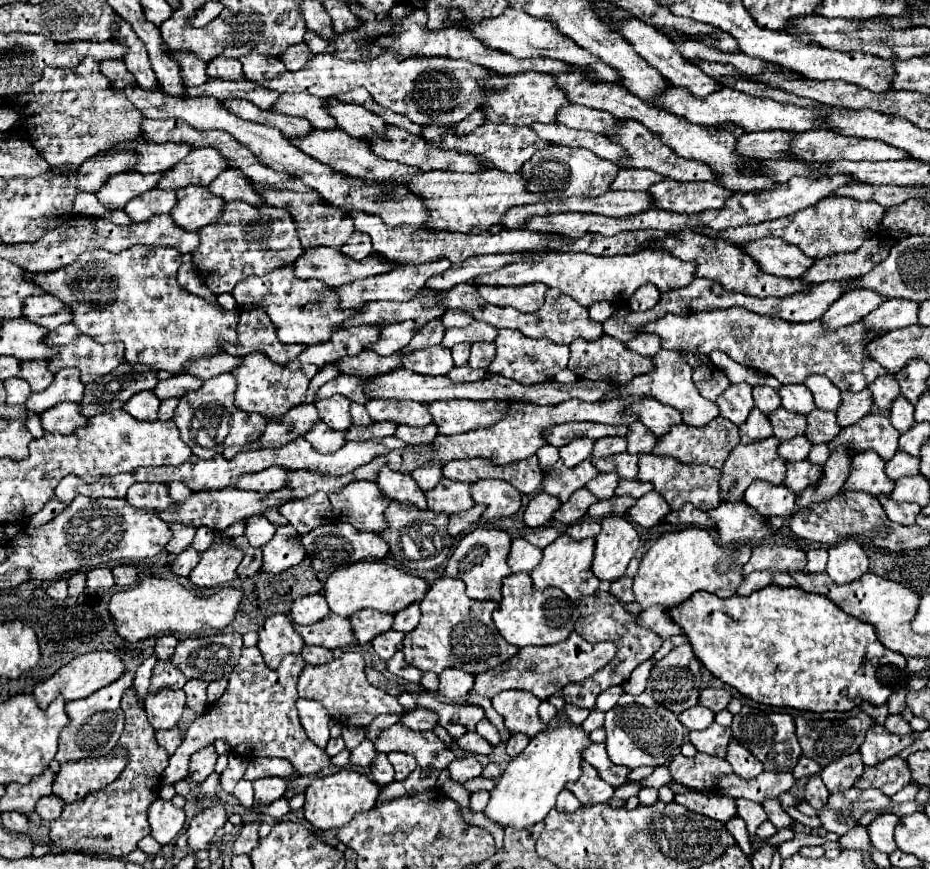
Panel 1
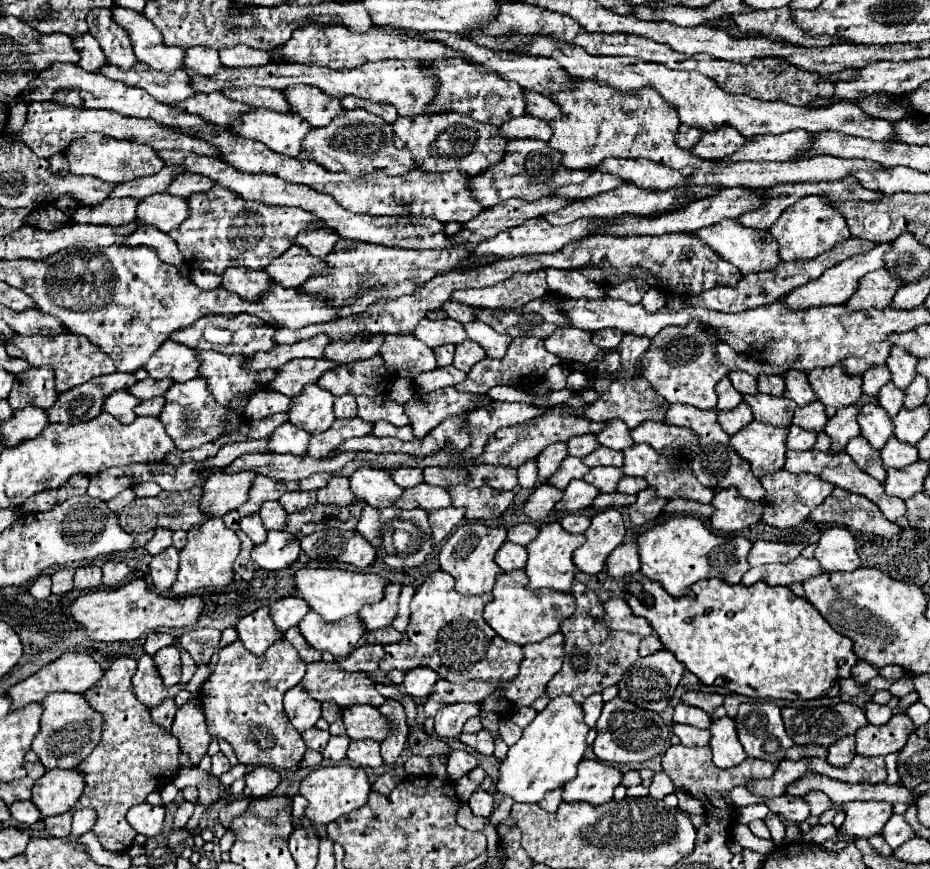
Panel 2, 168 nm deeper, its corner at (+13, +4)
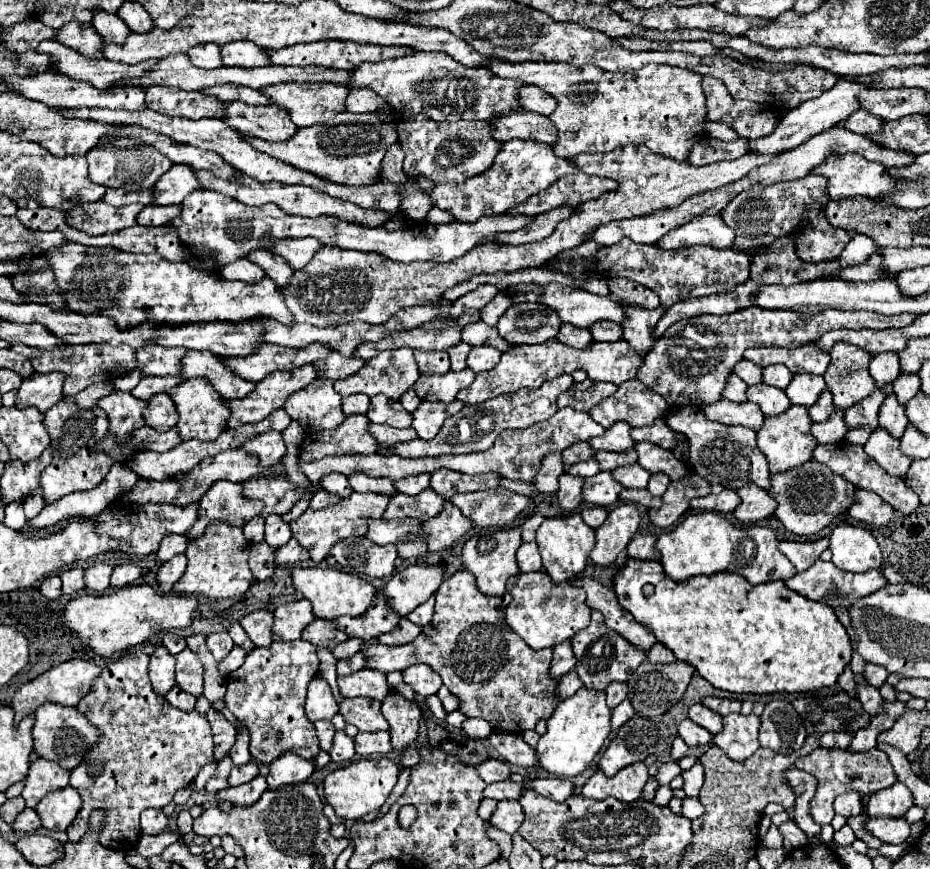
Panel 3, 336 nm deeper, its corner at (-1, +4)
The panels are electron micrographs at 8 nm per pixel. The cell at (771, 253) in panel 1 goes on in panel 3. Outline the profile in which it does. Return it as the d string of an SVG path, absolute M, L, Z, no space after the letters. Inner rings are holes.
M720 215L694 219L682 227L670 231L656 245L662 249L682 249L692 245L710 245L716 249L730 249L734 243L734 233L726 223L722 223Z

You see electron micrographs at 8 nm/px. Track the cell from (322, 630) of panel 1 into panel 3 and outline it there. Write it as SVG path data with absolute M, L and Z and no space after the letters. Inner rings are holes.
M380 591L378 599L374 599L374 607L370 607L370 611L366 611L366 615L338 617L336 625L340 631L344 631L352 637L362 637L364 641L372 641L378 635L390 631L398 621L400 621L400 615L388 607L388 599Z

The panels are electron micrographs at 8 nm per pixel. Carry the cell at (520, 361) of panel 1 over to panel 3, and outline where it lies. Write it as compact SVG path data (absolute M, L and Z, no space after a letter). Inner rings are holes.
M482 321L478 323L470 323L466 327L462 327L462 341L472 345L472 347L478 347L478 345L492 345L500 351L508 351L510 345L498 335L496 327L490 327Z

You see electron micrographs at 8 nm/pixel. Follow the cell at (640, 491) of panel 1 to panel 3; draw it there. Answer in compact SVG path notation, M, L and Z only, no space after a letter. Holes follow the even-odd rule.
M654 473L652 479L650 479L650 483L648 483L648 491L652 495L664 495L668 483L670 483L670 479L668 479L666 473Z

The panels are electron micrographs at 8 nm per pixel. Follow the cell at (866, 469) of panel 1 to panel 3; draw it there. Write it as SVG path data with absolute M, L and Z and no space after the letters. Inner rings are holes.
M876 429L868 443L864 445L864 451L890 475L904 477L912 459L908 455L902 455L900 451L900 439L892 437L886 429Z

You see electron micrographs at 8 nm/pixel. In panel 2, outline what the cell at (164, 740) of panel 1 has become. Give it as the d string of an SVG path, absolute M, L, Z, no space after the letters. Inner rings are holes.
M166 699L162 701L158 707L154 707L150 711L152 715L152 721L164 729L170 729L172 727L172 721L174 721L174 713L176 713L176 705L174 705L174 699Z

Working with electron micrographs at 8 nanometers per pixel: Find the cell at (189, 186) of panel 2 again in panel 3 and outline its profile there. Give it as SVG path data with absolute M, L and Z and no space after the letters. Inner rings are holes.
M174 165L158 183L152 187L154 203L152 205L180 205L184 197L188 197L194 189L198 189L198 179L194 171L186 165Z

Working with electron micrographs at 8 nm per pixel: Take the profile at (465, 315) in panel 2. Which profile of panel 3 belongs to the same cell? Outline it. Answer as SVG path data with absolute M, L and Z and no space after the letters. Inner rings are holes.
M502 291L502 295L496 295L496 299L490 301L490 303L482 309L482 321L488 323L488 325L496 325L498 319L500 319L500 315L502 315L508 307L512 307L510 295L506 295L506 293Z

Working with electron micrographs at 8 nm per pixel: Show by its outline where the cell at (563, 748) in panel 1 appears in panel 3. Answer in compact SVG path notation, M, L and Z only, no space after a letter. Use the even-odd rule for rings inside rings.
M586 687L578 689L572 697L564 699L556 707L552 719L548 721L548 731L540 737L540 743L536 747L540 767L554 777L580 775L596 757L602 743L608 739L610 719L612 719L612 709L606 705L604 691L594 691Z

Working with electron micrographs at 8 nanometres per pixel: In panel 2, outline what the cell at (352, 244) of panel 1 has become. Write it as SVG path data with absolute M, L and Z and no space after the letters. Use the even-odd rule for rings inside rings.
M318 229L318 231L302 231L294 239L294 245L306 247L308 253L324 259L326 255L332 253L332 247L336 245L336 239L340 239L336 231L322 231L322 229Z

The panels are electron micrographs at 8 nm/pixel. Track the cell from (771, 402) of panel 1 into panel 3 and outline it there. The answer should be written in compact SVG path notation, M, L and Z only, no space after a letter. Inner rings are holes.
M742 359L736 367L734 367L734 373L744 379L748 385L758 385L762 383L762 369L754 363L750 363L748 359Z

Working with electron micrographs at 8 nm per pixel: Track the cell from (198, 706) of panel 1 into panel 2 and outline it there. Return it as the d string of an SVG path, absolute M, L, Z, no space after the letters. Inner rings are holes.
M182 653L182 679L180 679L180 683L186 685L192 679L194 671L196 671L196 663L192 661L192 657L188 653Z

